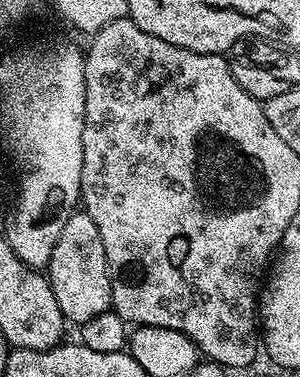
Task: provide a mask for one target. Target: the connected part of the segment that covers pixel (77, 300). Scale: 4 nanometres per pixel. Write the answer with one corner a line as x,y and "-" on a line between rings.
78,209
68,217
68,225
64,225
56,249
52,249
48,278
52,293
56,293
56,305
60,305
60,313
67,324
80,325
111,310
112,285
104,241
100,241
100,229
96,229
86,211

